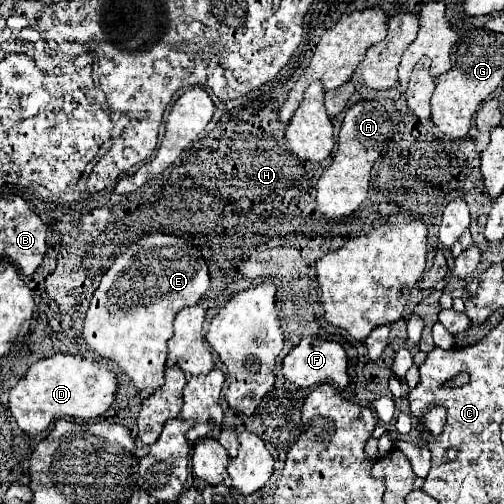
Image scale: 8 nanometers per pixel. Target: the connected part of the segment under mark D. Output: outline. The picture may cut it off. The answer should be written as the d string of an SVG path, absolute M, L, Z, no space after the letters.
M54 354L28 368L26 376L22 376L18 384L10 390L8 408L18 426L26 434L34 436L44 432L48 424L56 418L88 422L104 414L112 406L114 394L116 374L110 368L90 362L82 356Z

